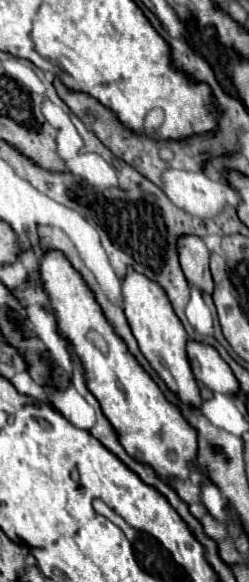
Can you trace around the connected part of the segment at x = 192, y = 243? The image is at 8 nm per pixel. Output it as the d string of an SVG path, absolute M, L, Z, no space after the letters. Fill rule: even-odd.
M185 235L179 239L179 259L187 281L209 295L213 295L213 277L209 271L209 251L201 237Z

